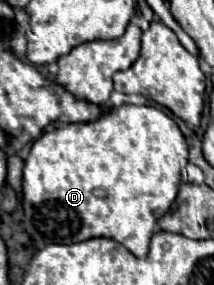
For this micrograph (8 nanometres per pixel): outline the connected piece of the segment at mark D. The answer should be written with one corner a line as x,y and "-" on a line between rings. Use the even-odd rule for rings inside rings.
122,104
118,108
112,108
110,112
102,114
100,120
96,122
88,122
88,124
68,124
64,128
56,128
52,132
44,132
30,150
30,156
24,162
24,180
22,180
22,206
24,206
24,226
28,236
38,244
38,246
46,246
46,244
72,244
72,242
84,242
90,238
112,238
116,242
120,242
122,246
126,246
136,258
146,258
148,254
148,244
152,234
158,228
158,220
170,210
170,204
174,204
176,196
178,196
178,188
180,188
180,170
182,166
188,164
188,146
186,140
180,132
180,128
176,126
176,122
172,118
168,118
162,110
152,108
152,106
136,106
136,104
-
102,188
108,198
98,198
96,190

